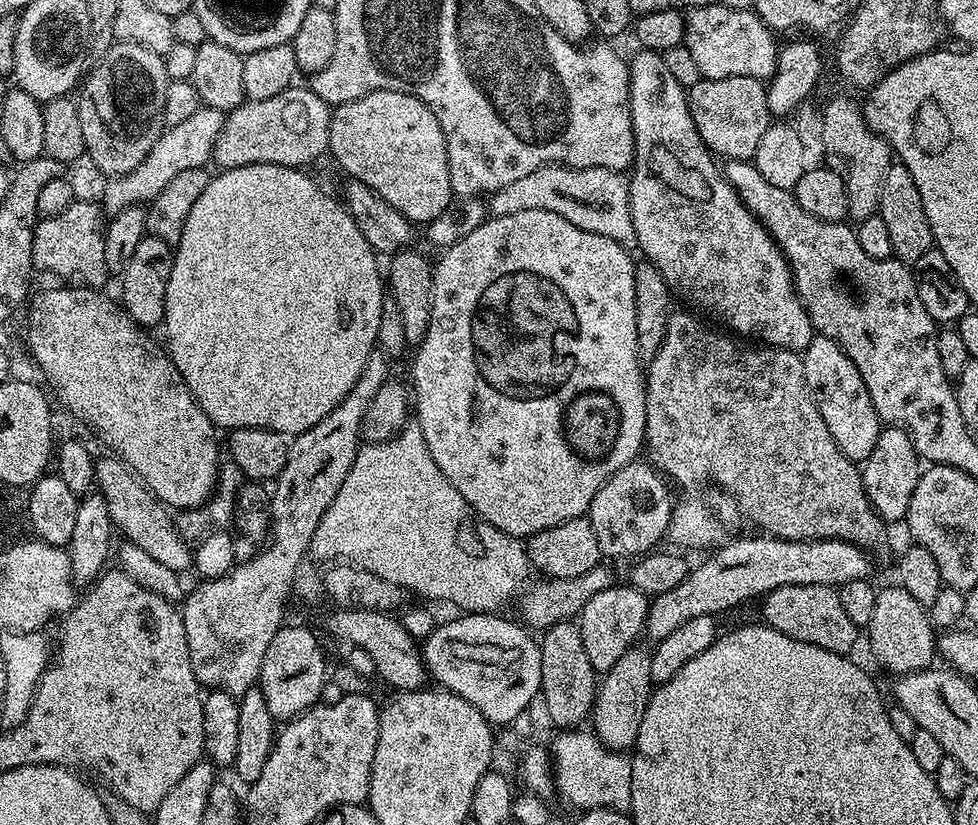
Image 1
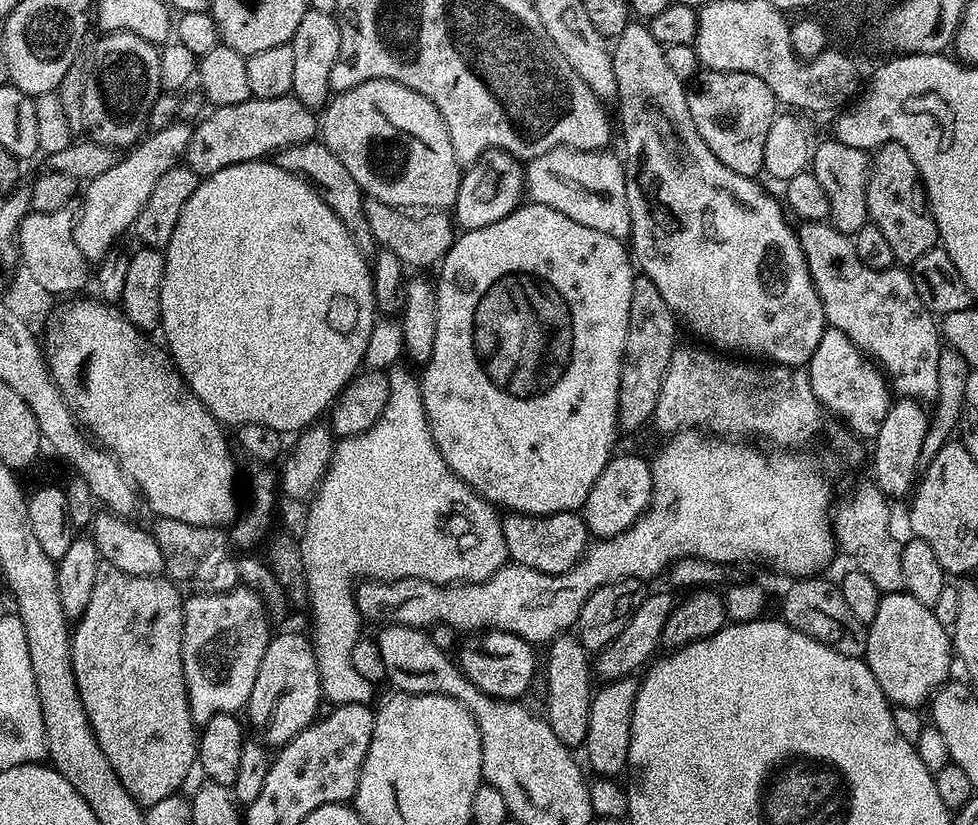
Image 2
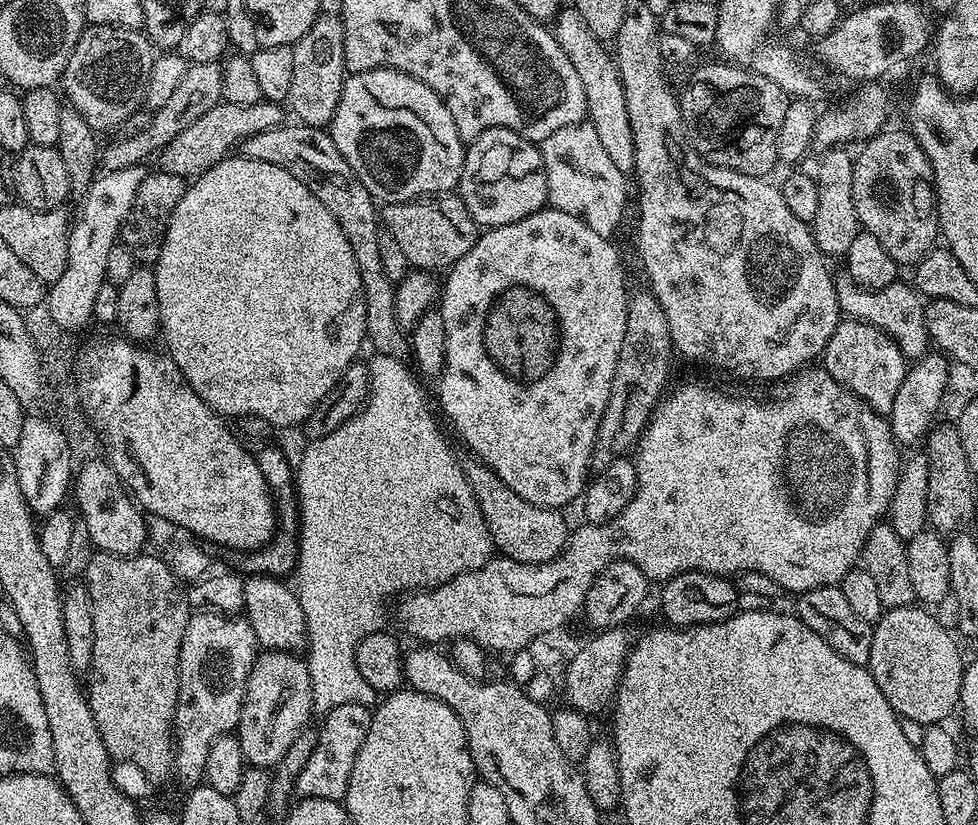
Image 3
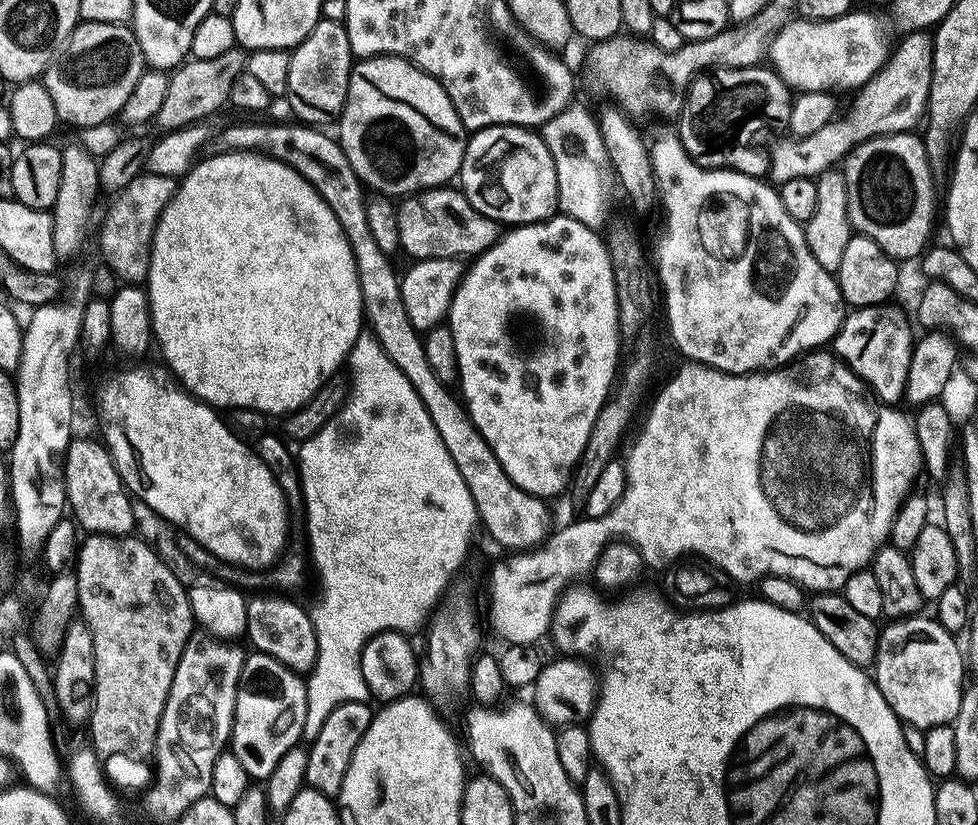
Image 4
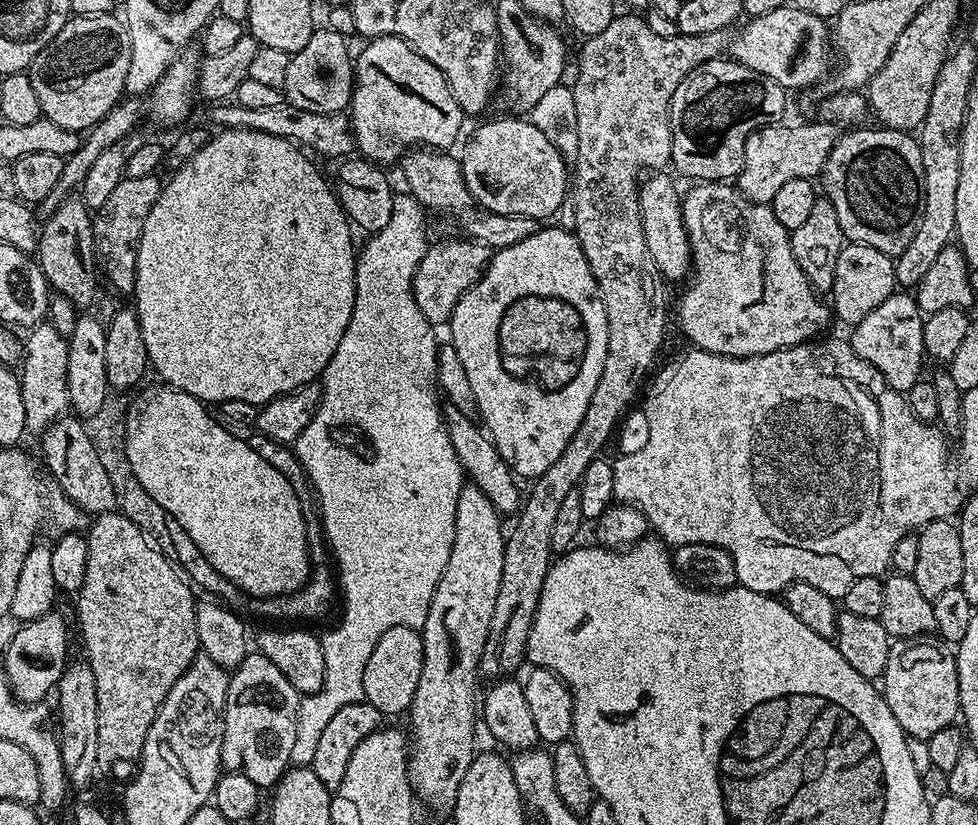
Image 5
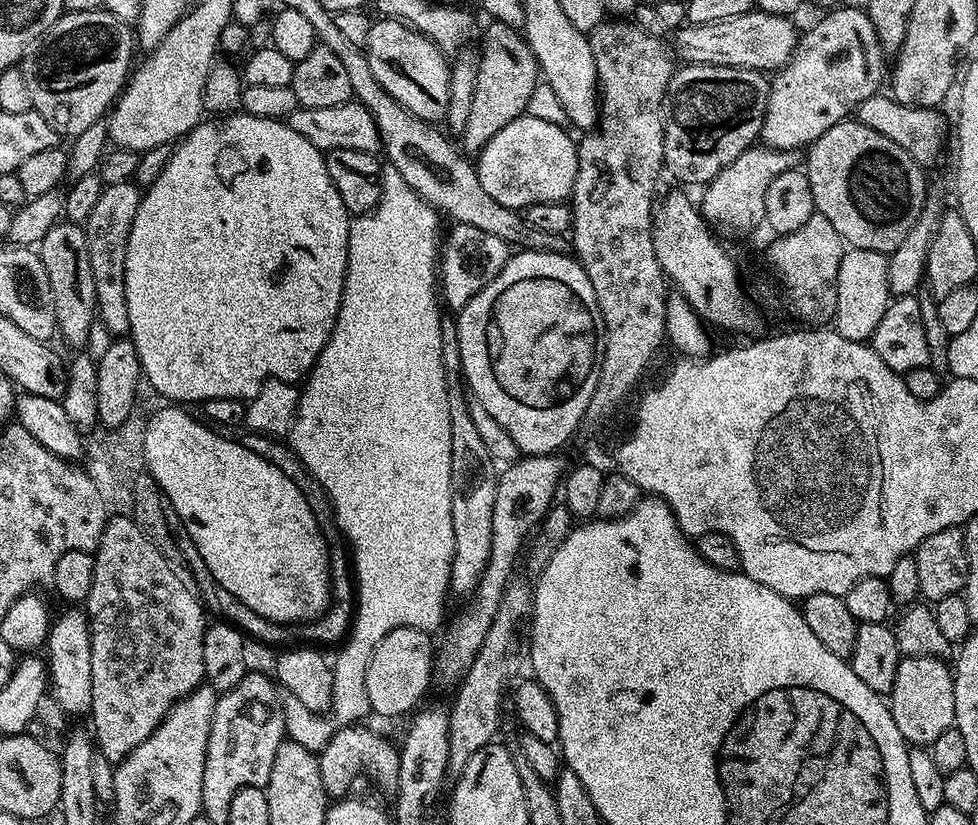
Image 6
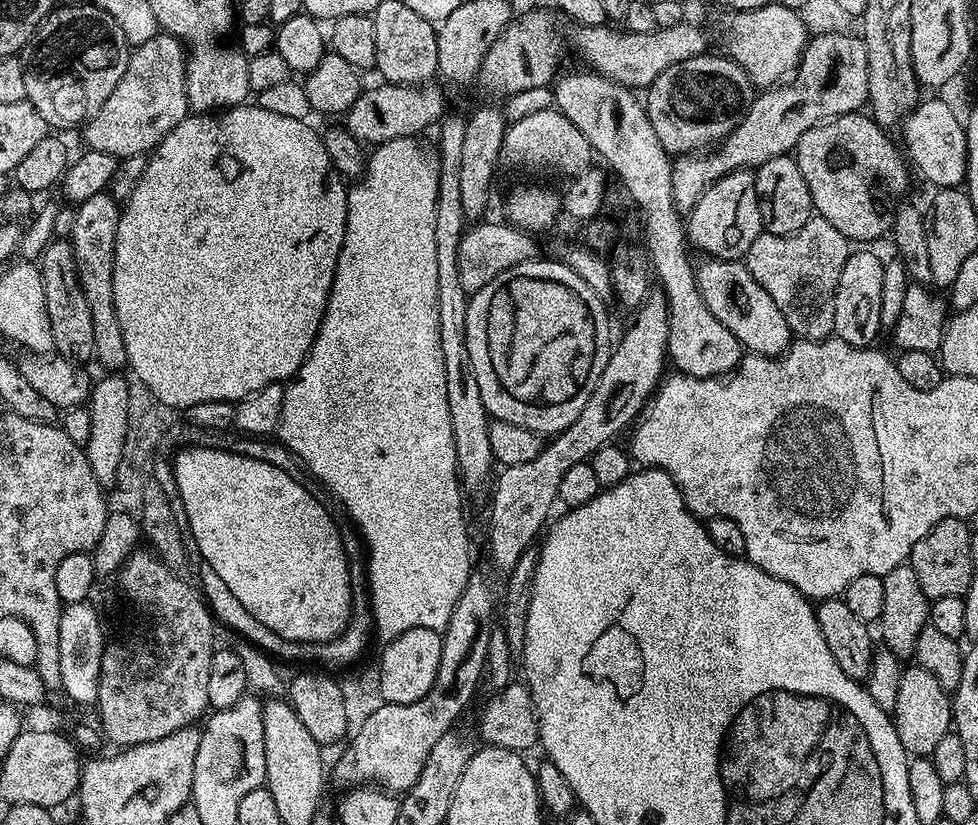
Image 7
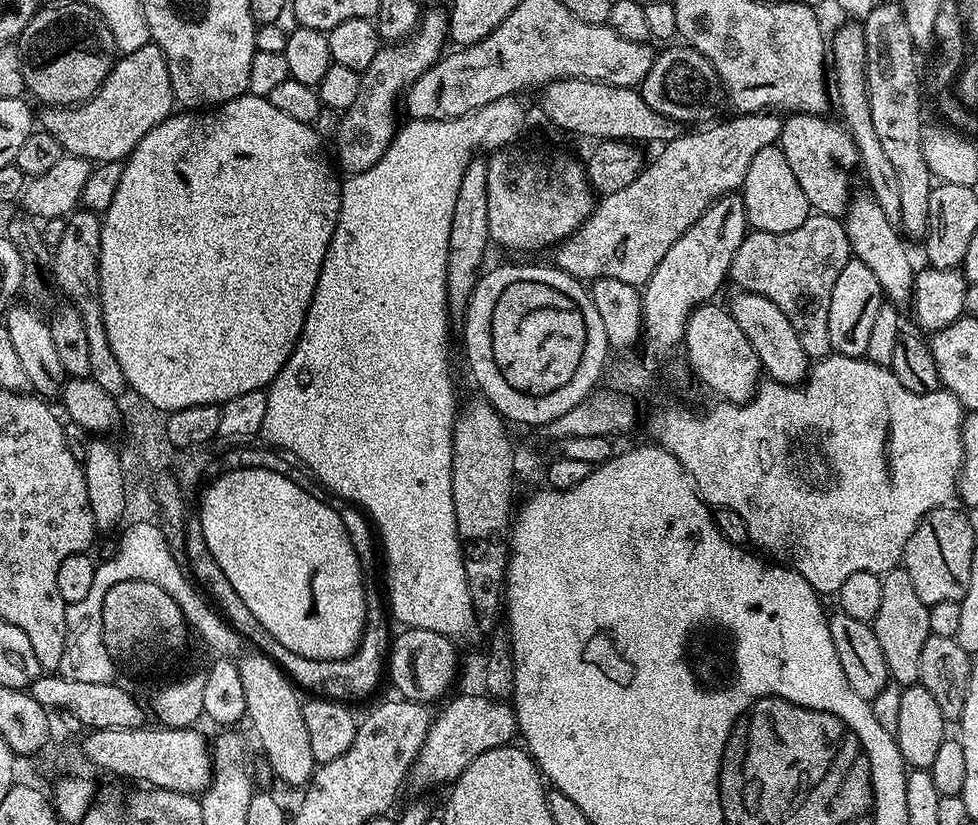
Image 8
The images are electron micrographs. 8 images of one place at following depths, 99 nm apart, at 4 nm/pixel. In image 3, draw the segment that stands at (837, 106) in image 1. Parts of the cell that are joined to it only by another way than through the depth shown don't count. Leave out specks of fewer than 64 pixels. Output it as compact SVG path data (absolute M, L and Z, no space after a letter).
M843 147L827 149L823 153L820 165L814 168L818 186L818 214L810 222L812 236L825 257L847 257L854 238L862 231L858 210L854 210L854 156Z

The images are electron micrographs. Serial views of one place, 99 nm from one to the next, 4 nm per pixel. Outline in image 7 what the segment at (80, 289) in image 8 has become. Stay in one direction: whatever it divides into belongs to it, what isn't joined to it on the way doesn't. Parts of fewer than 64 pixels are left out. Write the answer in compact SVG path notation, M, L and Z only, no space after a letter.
M105 190L86 202L75 205L74 230L71 234L74 262L78 270L78 282L86 303L90 306L90 319L94 321L94 357L104 370L120 374L128 368L126 342L122 339L122 326L118 323L118 310L114 310L114 242L118 234L121 205Z

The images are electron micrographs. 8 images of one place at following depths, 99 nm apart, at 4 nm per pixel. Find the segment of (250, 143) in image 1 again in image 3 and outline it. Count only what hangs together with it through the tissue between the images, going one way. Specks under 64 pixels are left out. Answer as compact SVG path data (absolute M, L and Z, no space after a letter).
M218 103L214 110L206 110L198 122L193 122L170 146L166 146L158 154L159 167L170 174L178 174L185 182L191 181L197 176L206 174L218 162L229 159L234 149L241 140L250 138L254 134L262 134L262 130L276 128L279 124L285 123L286 112L279 103L258 103L254 106L234 106L233 104Z

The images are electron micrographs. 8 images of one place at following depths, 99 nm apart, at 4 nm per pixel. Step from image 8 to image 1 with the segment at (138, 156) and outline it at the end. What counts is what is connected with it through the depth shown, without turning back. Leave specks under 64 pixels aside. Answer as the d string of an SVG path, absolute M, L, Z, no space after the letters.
M251 164L241 168L229 168L216 174L220 176L213 175L209 179L206 190L202 190L202 195L198 198L198 202L194 202L194 206L190 206L190 218L186 218L186 230L182 230L182 238L179 244L175 245L172 269L170 270L170 282L166 282L166 310L164 311L164 322L162 325L164 336L168 339L166 351L171 356L174 366L178 366L186 386L192 391L192 397L198 402L201 410L212 419L213 425L217 429L265 428L266 430L282 432L289 438L299 436L301 432L310 430L310 426L318 426L318 422L322 422L322 418L326 418L326 414L330 414L330 410L334 410L334 406L338 406L338 402L342 402L342 398L346 398L346 394L350 394L350 386L354 386L354 382L358 382L358 374L362 374L370 354L376 348L378 318L382 318L382 302L386 295L386 284L382 279L381 272L382 264L376 261L379 260L378 253L370 246L370 242L366 242L366 238L362 238L362 230L358 230L358 222L354 222L354 218L348 212L347 207L337 197L336 201L330 193L323 192L306 173L307 171L299 168L287 168L277 164Z

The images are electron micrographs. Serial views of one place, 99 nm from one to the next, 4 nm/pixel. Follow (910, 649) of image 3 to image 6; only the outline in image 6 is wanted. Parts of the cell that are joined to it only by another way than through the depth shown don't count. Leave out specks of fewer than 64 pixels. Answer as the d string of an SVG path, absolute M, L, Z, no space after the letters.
M904 656L898 666L898 674L894 674L894 686L890 693L892 717L894 726L898 726L898 734L902 734L905 744L909 746L931 746L934 738L946 734L946 730L955 725L954 672L944 663L939 656Z

